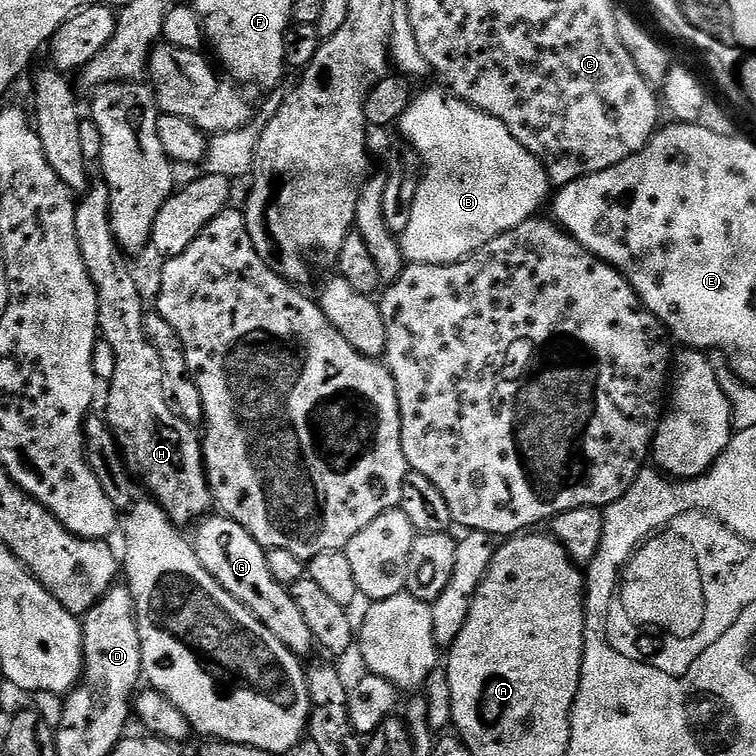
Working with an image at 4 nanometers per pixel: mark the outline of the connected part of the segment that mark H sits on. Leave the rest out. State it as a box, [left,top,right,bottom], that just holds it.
[74,182,214,525]

